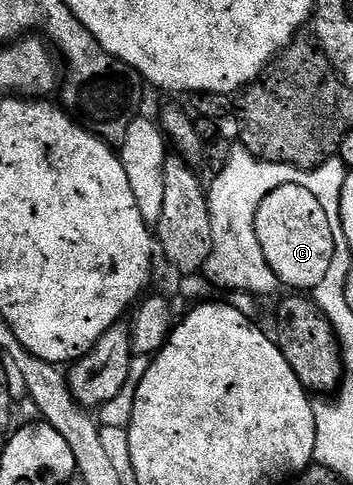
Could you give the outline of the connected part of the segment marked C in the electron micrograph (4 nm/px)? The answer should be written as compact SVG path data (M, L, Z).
M279 187L264 202L257 214L256 229L264 257L280 283L292 291L306 293L314 291L322 283L330 269L334 253L332 228L320 205L313 201L309 192L300 188Z

